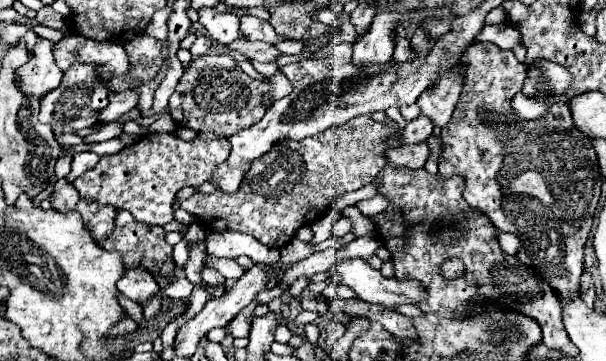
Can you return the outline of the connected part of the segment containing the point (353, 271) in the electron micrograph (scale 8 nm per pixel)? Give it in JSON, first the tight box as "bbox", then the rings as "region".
{"bbox":[334,259,426,307],"region":[[[364,259],[342,261],[334,267],[334,273],[338,273],[342,283],[354,289],[356,295],[366,303],[398,307],[402,303],[416,305],[426,297],[426,291],[418,281],[398,281],[396,277],[384,277]]]}

